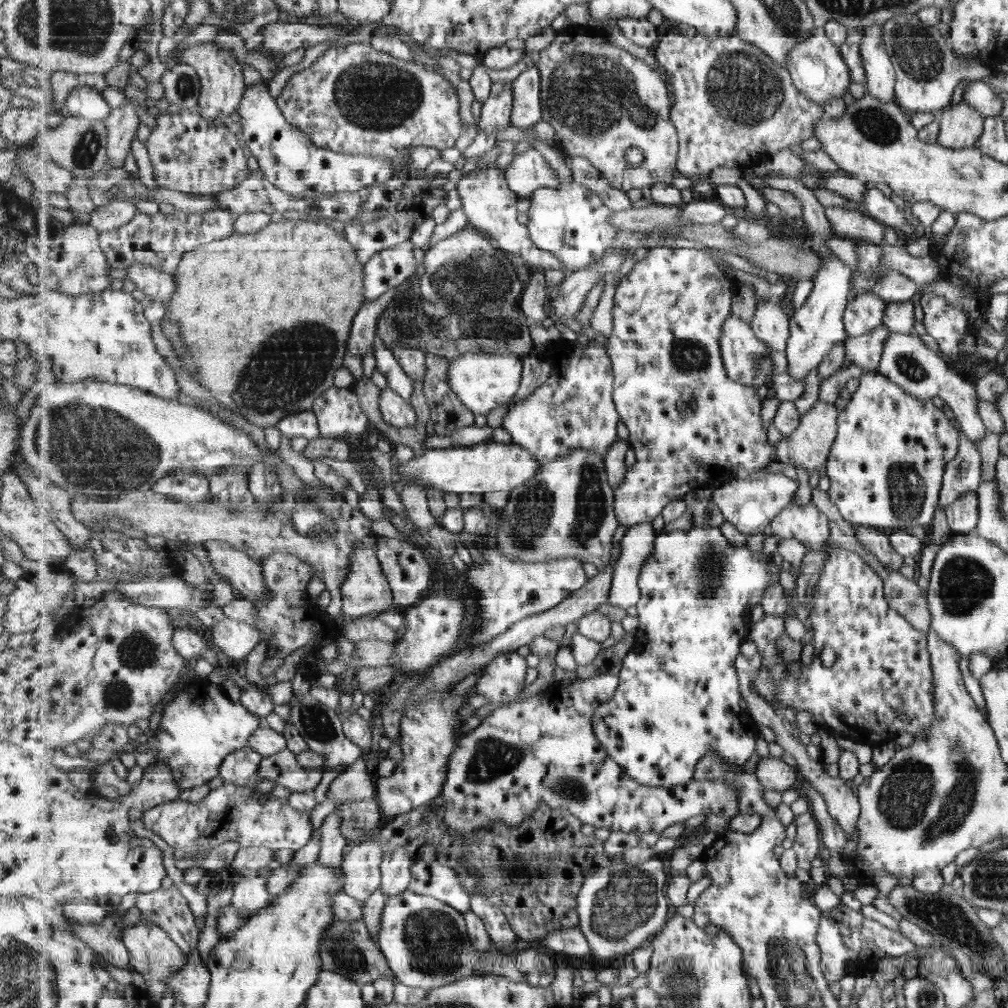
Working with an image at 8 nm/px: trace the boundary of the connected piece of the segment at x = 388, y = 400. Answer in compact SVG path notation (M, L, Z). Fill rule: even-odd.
M387 388L381 391L379 406L387 424L405 428L407 432L415 426L417 416L413 406L407 404L405 398L399 396L394 390Z

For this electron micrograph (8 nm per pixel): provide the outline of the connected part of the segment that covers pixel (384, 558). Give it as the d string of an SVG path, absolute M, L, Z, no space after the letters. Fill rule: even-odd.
M383 536L376 537L375 542L378 558L394 594L394 604L401 613L405 613L427 597L429 580L431 580L431 573L435 565L427 560L427 556L425 558L419 548L415 548L407 540L390 539Z

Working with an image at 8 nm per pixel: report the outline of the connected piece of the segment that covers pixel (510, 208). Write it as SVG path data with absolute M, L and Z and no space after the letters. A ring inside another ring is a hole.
M496 165L487 166L471 171L467 176L457 182L457 192L462 202L462 208L467 216L467 224L485 235L495 247L508 252L514 257L521 257L532 270L555 269L561 270L566 275L567 266L553 253L541 250L530 236L528 226L519 222L518 194L508 185L505 169Z

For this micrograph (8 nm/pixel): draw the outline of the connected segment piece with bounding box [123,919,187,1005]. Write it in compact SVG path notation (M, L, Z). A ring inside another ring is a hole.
M141 920L124 930L124 943L129 949L131 965L143 975L145 990L150 993L150 1000L153 1005L158 1003L165 990L167 990L167 977L178 974L182 971L187 962L187 955L182 948L169 936L167 931L147 920Z

